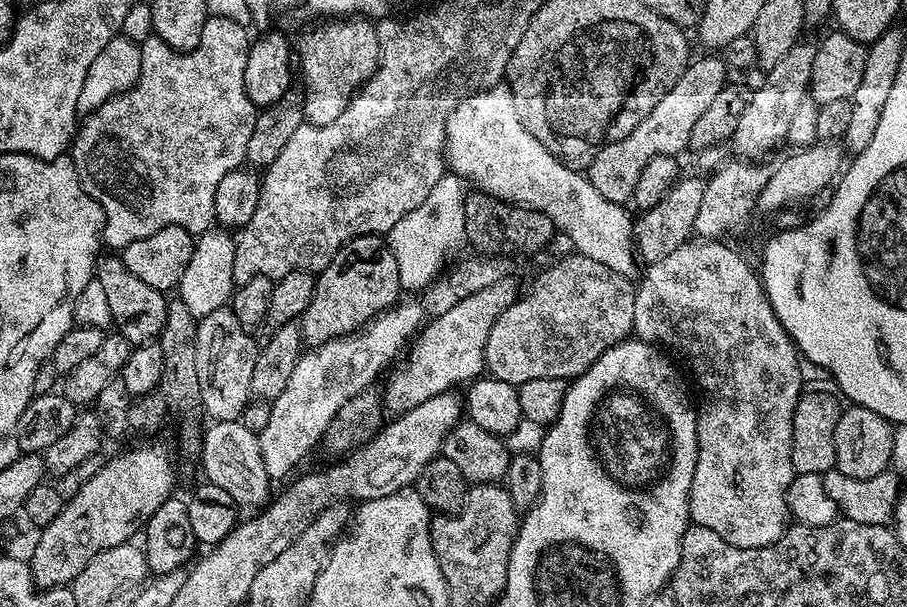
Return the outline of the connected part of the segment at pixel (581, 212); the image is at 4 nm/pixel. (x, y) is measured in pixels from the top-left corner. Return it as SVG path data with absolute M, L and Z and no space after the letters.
M497 82L491 88L469 95L449 113L444 159L461 181L473 180L479 191L546 214L552 220L553 229L561 228L568 235L579 255L593 256L602 266L610 266L610 270L623 276L637 275L634 216L632 220L625 205L602 198L583 171L567 168L522 126L507 83Z

